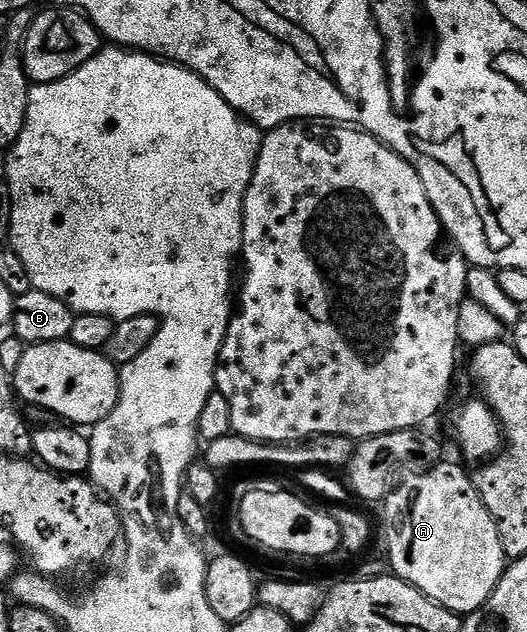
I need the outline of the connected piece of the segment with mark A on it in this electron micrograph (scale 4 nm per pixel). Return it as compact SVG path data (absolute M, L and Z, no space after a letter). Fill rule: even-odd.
M441 463L425 473L408 475L405 478L382 502L384 537L388 540L391 572L451 613L467 615L474 612L486 603L486 599L490 599L506 568L502 539L490 511L486 511L471 476L467 472L464 474L456 465Z

